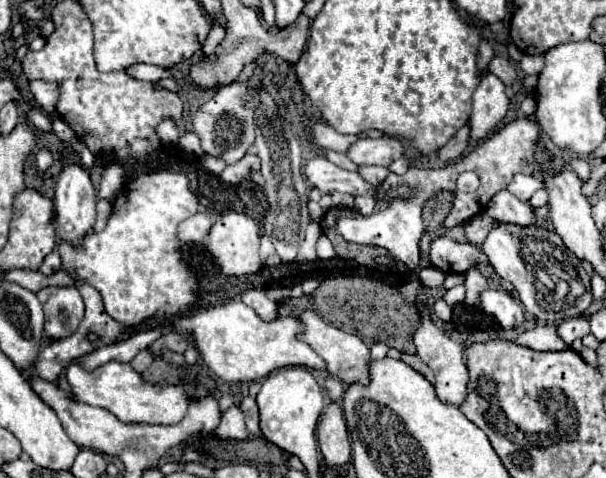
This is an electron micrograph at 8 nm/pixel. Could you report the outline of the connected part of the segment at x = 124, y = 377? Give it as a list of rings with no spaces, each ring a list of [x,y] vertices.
[[[107,362],[105,366],[99,366],[93,372],[85,372],[79,364],[71,364],[67,370],[67,380],[71,384],[71,392],[79,402],[105,408],[125,424],[143,422],[143,424],[171,426],[181,422],[191,402],[191,398],[185,394],[181,386],[149,382],[143,378],[141,372],[133,370],[131,364],[123,362]]]

